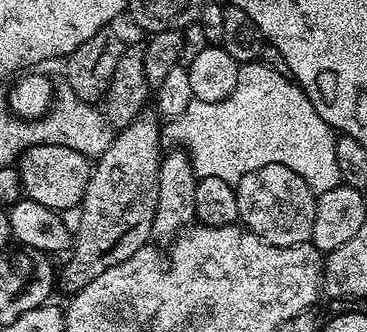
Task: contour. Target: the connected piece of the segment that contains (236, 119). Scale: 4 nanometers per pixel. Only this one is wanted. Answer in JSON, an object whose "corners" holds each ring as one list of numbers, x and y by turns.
{"corners":[[260,60,240,66,235,91,227,99,219,103,193,100,193,113,189,113,189,117,185,117,181,125,169,121,164,126,163,137,166,142,174,141,172,143,174,146,184,147,187,150,198,178,218,177,235,183,243,179,243,175,259,167,279,163,283,167,291,167,291,171,298,173,312,187,314,194,331,191,331,187,342,184,339,159,335,159,338,134,317,114,315,107,311,107,300,85,294,83,288,76,273,70,269,65,261,64]]}

